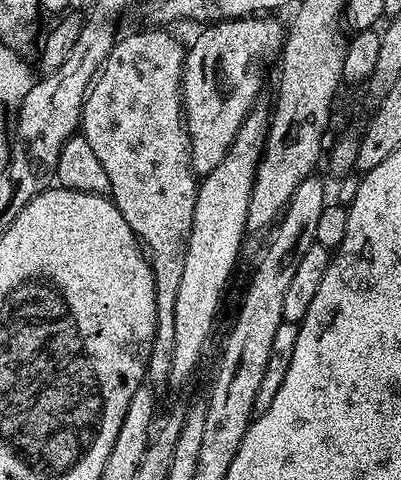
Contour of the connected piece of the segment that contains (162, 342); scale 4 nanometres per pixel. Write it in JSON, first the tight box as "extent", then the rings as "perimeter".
{"extent":[81,28,199,384],"perimeter":[[[151,28],[155,30],[139,30],[136,34],[131,34],[128,38],[120,37],[114,48],[109,52],[109,56],[102,64],[95,81],[91,83],[91,88],[87,92],[87,98],[83,102],[83,121],[81,123],[81,137],[89,140],[89,148],[93,148],[93,153],[97,155],[97,160],[101,160],[101,168],[105,168],[105,173],[109,176],[111,185],[109,197],[115,206],[125,216],[129,228],[134,232],[135,237],[145,247],[151,263],[153,280],[155,281],[155,299],[157,300],[157,324],[155,325],[155,335],[153,336],[153,348],[149,352],[147,361],[146,381],[151,384],[164,384],[171,381],[171,369],[173,368],[173,347],[175,347],[175,328],[173,325],[173,308],[177,304],[177,288],[181,285],[181,268],[183,267],[183,254],[187,250],[187,237],[193,224],[193,212],[197,204],[197,194],[199,192],[199,182],[195,169],[191,167],[191,137],[187,134],[185,117],[183,111],[183,60],[185,57],[185,46],[182,46],[171,34],[166,34],[166,29]]]}

